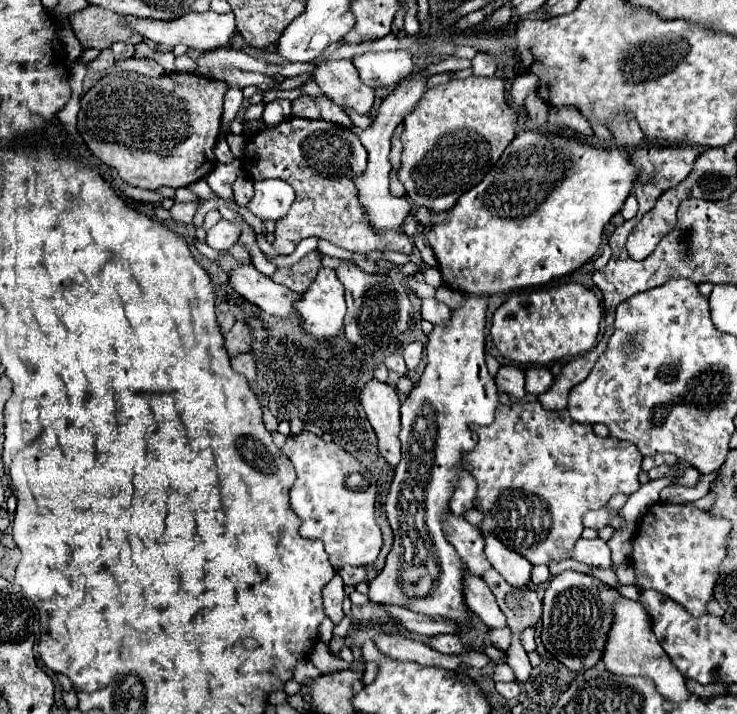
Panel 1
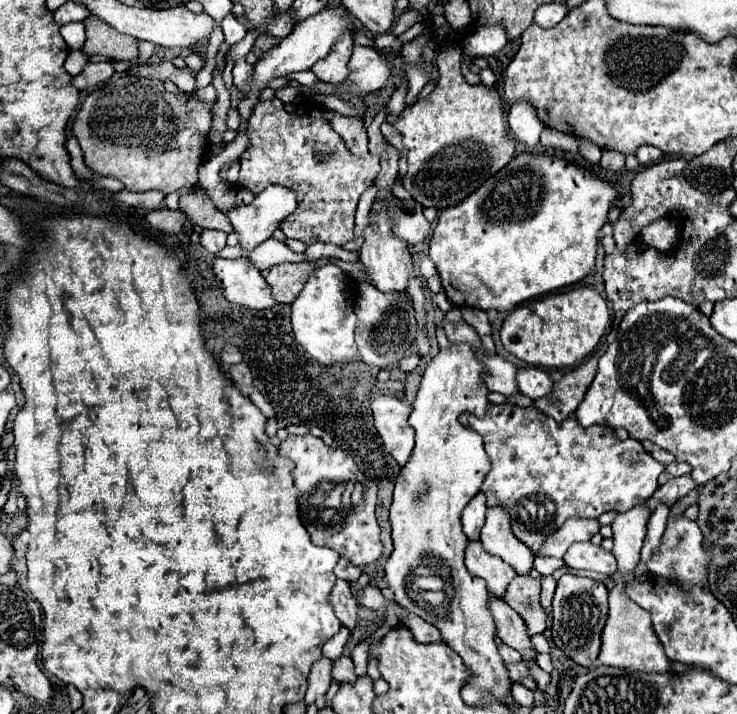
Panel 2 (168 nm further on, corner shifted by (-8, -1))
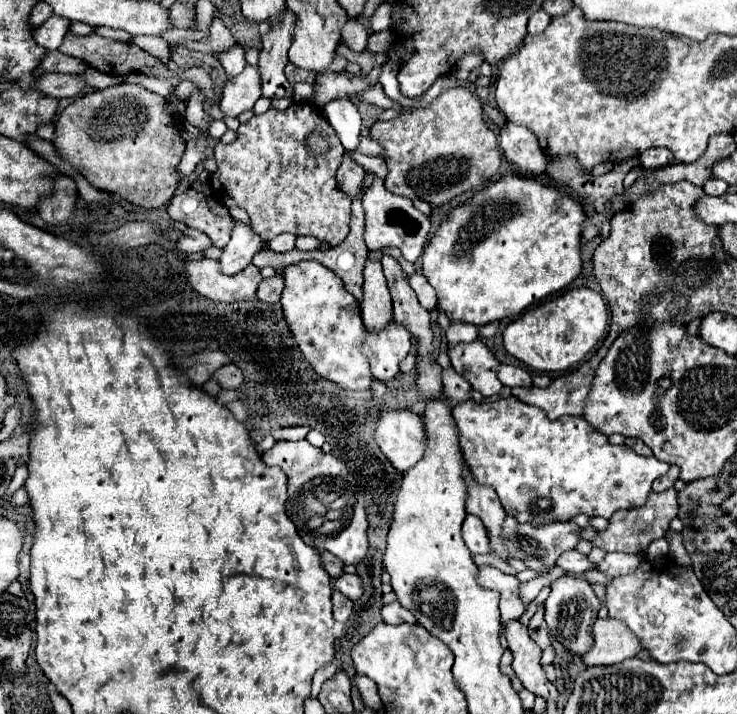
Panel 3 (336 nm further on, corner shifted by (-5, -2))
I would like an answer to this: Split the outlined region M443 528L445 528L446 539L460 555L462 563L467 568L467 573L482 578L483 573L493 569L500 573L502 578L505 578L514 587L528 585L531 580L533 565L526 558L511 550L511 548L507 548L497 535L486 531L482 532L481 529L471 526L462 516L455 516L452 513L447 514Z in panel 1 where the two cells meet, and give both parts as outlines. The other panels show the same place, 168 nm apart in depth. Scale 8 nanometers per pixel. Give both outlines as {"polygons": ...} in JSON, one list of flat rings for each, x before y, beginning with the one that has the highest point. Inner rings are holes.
{"polygons":[[[452,513,447,514,443,528,446,539,460,555,467,573,482,578,483,573,492,569,485,554,485,539,481,529,471,526,462,516]],[[486,531,482,533,485,539,485,554,492,569,514,587,528,585,533,565,511,548,507,548,497,535]]]}

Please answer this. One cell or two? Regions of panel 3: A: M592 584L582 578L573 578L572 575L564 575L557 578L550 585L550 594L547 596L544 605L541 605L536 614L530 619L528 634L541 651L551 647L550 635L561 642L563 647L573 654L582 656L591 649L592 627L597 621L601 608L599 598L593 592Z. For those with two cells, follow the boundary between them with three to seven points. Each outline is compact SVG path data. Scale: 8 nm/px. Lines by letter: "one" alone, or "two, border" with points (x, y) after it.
A: two, border (544, 605), (543, 617), (550, 634)

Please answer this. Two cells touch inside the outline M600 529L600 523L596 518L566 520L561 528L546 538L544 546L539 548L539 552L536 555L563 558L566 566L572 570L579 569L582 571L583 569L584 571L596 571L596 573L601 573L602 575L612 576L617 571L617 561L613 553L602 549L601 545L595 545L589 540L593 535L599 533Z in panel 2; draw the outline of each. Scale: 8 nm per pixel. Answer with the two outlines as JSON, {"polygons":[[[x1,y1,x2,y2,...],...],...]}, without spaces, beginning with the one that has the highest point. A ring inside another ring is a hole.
{"polygons":[[[596,518,566,520,561,528,546,538,544,546,539,548,536,555,563,558,570,545,580,541,589,541,593,535,600,532,600,529,600,523]],[[580,541,570,545,563,555,566,566,582,571,593,571,602,575,612,576,617,571,617,561,613,553,602,549,589,541]]]}

